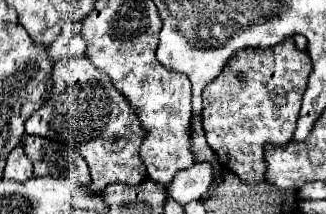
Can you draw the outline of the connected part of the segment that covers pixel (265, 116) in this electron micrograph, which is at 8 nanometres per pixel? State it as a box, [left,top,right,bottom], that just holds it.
[204,38,310,184]

